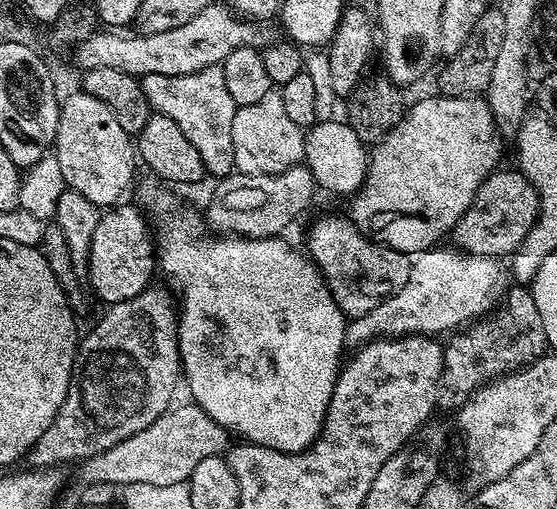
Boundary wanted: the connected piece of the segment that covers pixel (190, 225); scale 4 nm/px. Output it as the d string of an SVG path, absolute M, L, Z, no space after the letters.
M153 183L154 185L146 185L142 190L139 191L137 200L140 202L141 208L143 210L149 211L151 209L152 212L155 213L156 216L159 217L160 221L158 223L159 229L156 229L156 245L157 245L157 253L156 253L156 265L159 270L162 269L164 272L170 276L170 281L172 284L178 286L178 293L182 296L182 305L180 301L180 308L176 313L176 320L178 323L178 354L180 355L180 359L182 360L182 371L184 374L184 381L190 384L190 393L192 396L193 404L199 405L202 410L205 411L207 415L209 415L212 419L216 419L216 423L220 423L225 426L228 431L239 433L239 438L245 439L251 445L263 445L264 447L268 447L269 449L275 449L276 451L280 451L281 453L303 453L305 449L309 449L311 445L314 444L316 438L320 436L322 433L322 424L324 423L324 419L326 418L326 412L328 411L328 403L332 399L332 391L334 390L334 384L338 381L338 374L340 372L340 366L343 364L344 356L342 357L342 349L345 350L347 348L346 343L346 327L348 324L348 318L345 313L340 311L340 307L336 303L336 299L332 295L332 291L326 285L326 280L322 277L322 272L318 270L317 265L314 264L313 261L310 260L309 256L305 252L297 253L296 250L293 249L292 246L289 245L288 242L282 241L281 236L277 237L228 237L225 235L209 235L210 237L198 237L202 233L202 229L204 230L204 221L201 216L198 217L193 213L190 209L178 209L178 205L174 202L174 197L170 193L165 193L163 186L158 183Z

